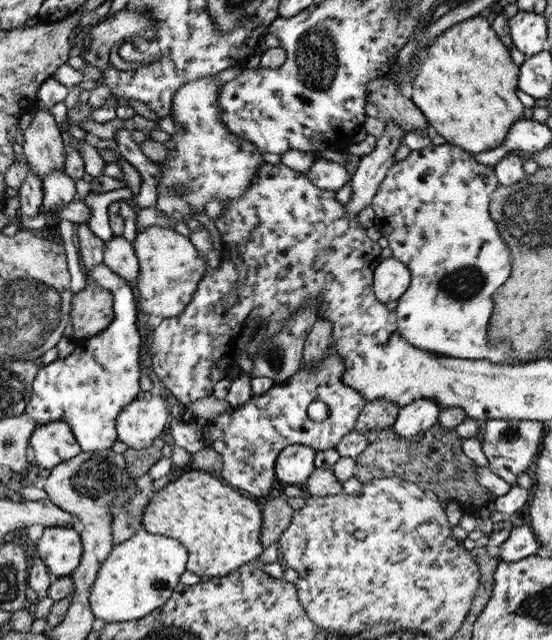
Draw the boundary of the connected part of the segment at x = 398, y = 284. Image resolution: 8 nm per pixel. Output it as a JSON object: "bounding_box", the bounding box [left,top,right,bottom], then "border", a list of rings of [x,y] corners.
{"bounding_box":[373,258,410,302],"border":[[[384,258],[374,271],[373,293],[378,302],[398,300],[410,285],[410,268],[396,258]]]}

